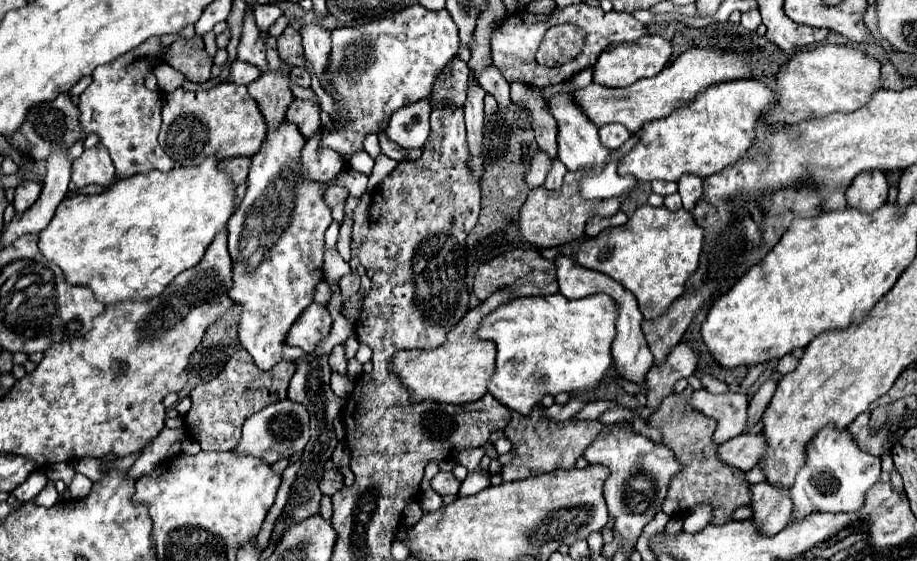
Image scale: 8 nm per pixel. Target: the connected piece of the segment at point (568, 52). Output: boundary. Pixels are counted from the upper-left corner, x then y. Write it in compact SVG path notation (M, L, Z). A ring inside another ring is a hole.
M560 24L551 27L545 33L545 39L537 51L537 63L547 67L557 67L569 63L579 55L585 43L583 30L572 24Z

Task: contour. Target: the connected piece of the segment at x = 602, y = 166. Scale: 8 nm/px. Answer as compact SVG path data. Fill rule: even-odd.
M559 93L553 95L547 101L547 109L551 111L551 115L557 121L557 143L559 143L559 159L563 161L563 165L569 171L575 169L585 169L589 175L581 181L581 197L597 201L597 199L609 199L609 197L619 197L623 193L629 193L631 189L635 189L637 181L635 177L627 175L621 177L617 175L617 162L611 158L611 150L601 145L599 135L597 135L597 127L579 111L579 107L575 107L575 103L571 103L571 93Z

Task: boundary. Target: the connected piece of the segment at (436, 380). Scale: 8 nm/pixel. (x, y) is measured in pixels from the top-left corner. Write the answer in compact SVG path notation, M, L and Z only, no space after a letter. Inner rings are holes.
M495 291L489 299L485 299L475 309L469 309L467 315L455 325L455 329L447 335L447 341L433 351L399 351L393 357L393 371L399 375L401 383L409 389L415 401L435 399L441 403L471 403L481 399L487 393L487 383L495 373L495 343L483 341L475 333L479 323L495 311L499 305L505 305L513 299L511 291Z

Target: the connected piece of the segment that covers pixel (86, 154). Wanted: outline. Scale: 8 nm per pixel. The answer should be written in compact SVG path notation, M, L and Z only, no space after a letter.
M99 143L91 149L85 149L79 159L73 161L71 171L71 187L81 189L85 185L109 185L113 183L115 167L111 163L111 157L107 149Z

